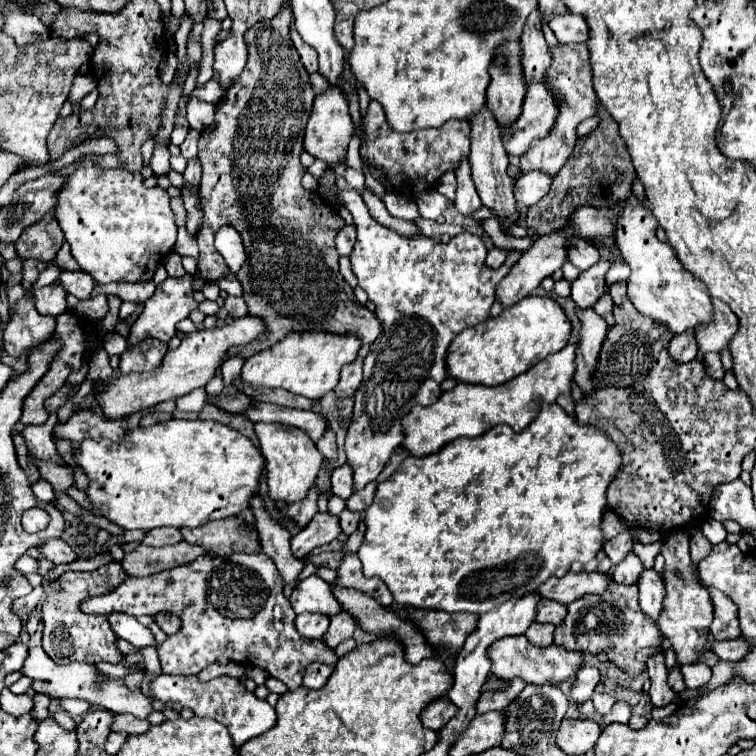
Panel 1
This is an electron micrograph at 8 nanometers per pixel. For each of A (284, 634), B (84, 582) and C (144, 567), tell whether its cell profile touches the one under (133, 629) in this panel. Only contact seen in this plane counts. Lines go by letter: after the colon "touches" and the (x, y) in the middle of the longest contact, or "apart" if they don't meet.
A: touches (122, 612)
B: touches (111, 627)
C: apart

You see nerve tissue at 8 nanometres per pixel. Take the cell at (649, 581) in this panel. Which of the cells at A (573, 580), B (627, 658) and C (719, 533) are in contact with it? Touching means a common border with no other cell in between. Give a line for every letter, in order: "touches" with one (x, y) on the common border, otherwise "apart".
A: apart
B: touches (641, 607)
C: apart

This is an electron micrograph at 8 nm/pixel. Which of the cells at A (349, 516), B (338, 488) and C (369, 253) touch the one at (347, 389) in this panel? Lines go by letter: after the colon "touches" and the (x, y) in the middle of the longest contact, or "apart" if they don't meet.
A: apart
B: apart
C: touches (362, 378)

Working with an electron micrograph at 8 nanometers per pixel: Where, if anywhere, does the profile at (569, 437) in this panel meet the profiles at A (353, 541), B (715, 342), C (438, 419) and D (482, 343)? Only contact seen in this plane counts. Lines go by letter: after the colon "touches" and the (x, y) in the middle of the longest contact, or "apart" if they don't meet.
A: touches (363, 536)
B: apart
C: touches (488, 430)
D: apart

